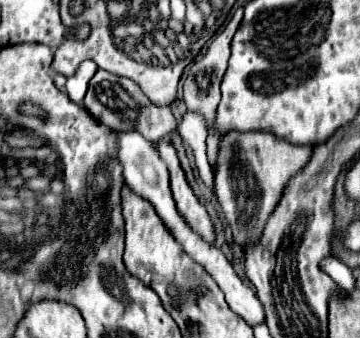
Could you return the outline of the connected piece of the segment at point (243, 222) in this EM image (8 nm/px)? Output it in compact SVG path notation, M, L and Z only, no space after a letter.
M230 131L224 135L218 147L218 159L214 165L214 193L226 221L230 223L234 241L244 247L246 241L258 239L268 211L274 209L278 197L292 175L296 175L310 159L312 147L298 147L286 143L284 139L274 139L274 135L262 133L238 133Z

